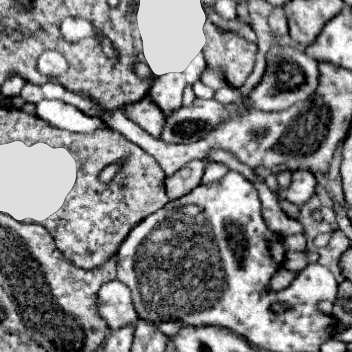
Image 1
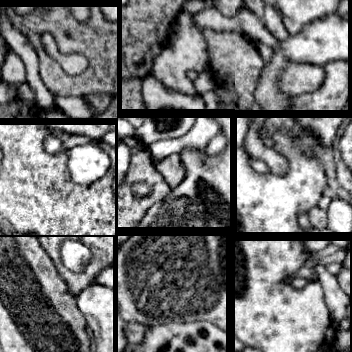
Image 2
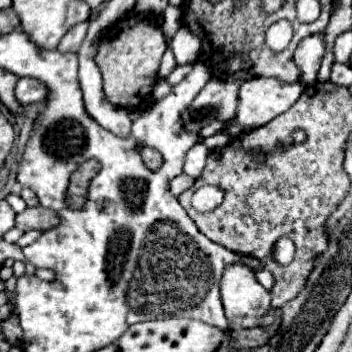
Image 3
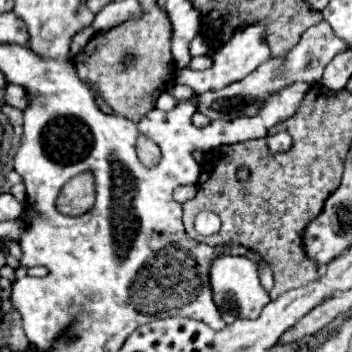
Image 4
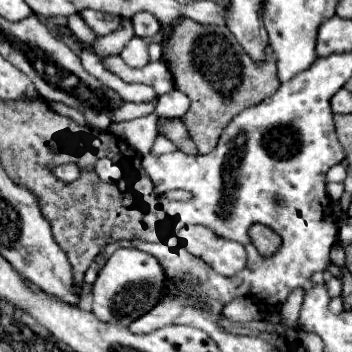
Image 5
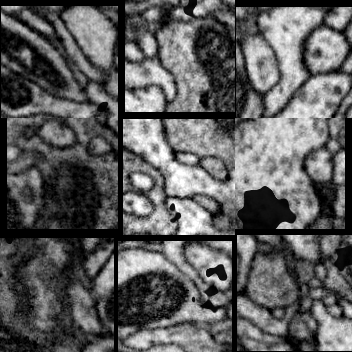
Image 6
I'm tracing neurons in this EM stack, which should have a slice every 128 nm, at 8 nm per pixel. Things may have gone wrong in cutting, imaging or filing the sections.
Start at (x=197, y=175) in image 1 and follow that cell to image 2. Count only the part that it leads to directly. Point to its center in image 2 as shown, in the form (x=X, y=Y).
(x=172, y=169)

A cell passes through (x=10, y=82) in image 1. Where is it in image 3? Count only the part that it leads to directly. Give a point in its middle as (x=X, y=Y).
(x=344, y=44)

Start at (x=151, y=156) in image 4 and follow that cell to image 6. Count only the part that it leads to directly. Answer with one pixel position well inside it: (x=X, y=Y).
(x=220, y=95)

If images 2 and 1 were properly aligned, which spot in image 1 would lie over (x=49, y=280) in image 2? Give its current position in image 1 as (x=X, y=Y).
(x=54, y=278)

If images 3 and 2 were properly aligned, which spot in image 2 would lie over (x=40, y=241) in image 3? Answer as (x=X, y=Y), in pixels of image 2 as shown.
(x=309, y=247)

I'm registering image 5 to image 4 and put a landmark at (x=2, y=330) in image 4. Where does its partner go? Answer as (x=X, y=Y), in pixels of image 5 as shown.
(x=349, y=330)

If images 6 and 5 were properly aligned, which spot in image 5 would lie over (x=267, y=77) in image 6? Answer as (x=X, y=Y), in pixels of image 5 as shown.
(x=266, y=71)

